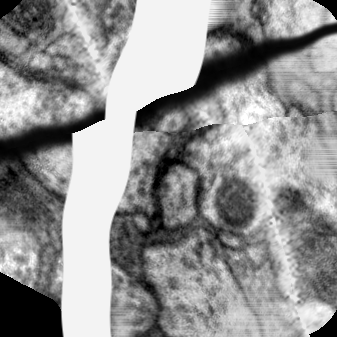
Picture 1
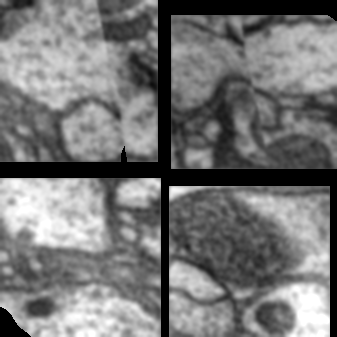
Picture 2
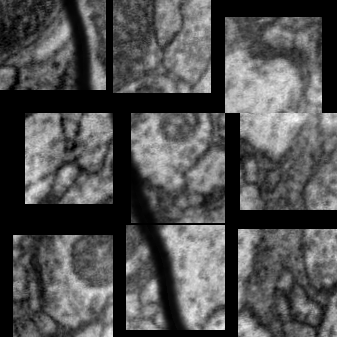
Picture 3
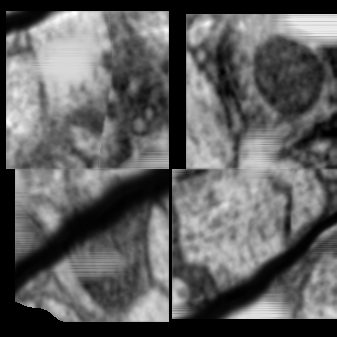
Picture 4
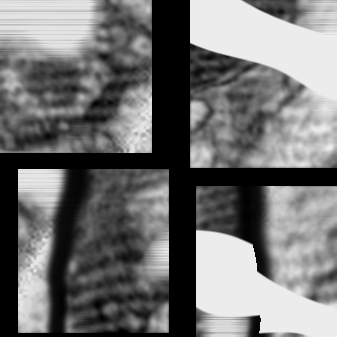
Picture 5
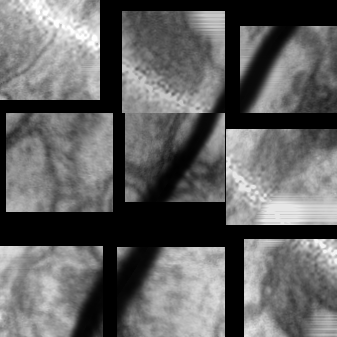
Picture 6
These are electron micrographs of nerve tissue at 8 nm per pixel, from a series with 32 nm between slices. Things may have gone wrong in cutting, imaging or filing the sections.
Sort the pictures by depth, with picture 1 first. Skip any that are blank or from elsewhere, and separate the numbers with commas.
1, 5, 6, 3, 4, 2

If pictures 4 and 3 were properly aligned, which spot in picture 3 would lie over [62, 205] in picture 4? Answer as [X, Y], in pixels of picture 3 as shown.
[52, 66]

